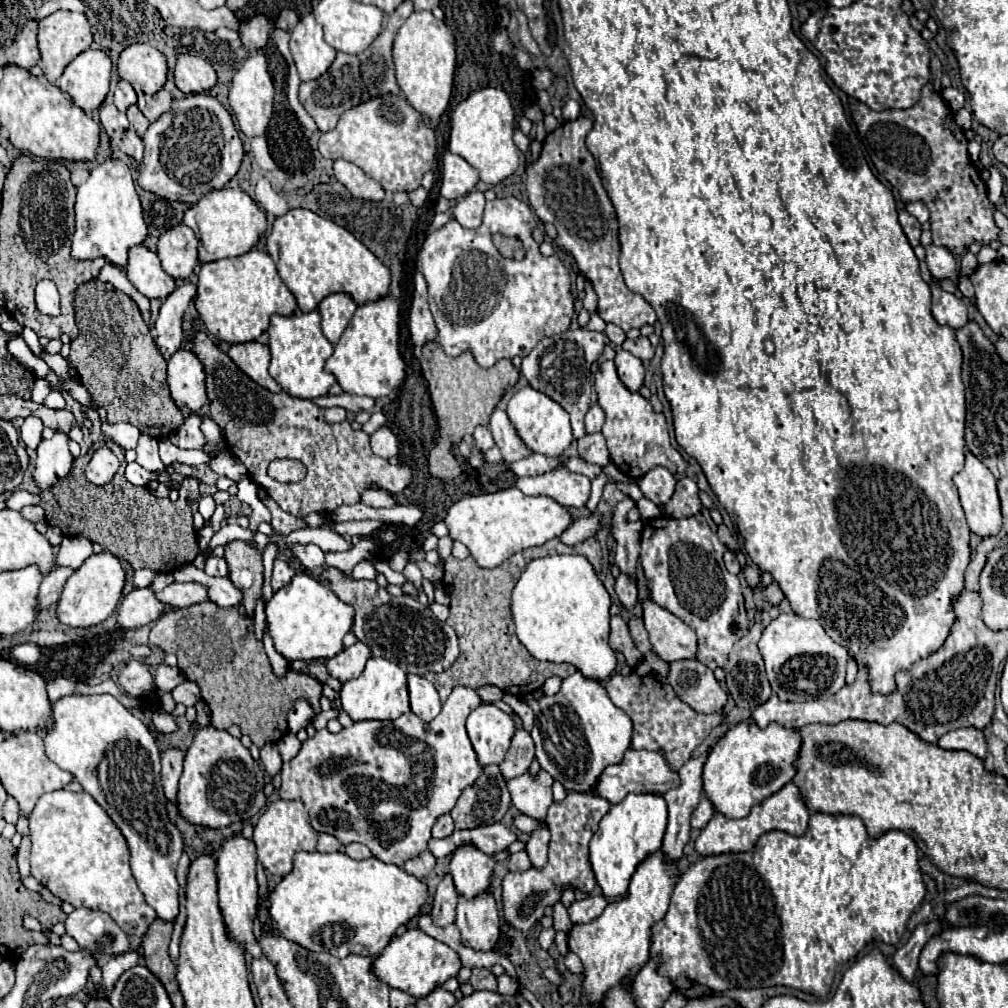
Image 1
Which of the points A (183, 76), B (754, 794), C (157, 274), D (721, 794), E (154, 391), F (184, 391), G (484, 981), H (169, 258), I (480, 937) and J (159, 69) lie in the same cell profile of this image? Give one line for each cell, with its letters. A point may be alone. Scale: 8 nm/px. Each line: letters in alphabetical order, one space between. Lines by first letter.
A
B D
C
E
F
G
H
I
J

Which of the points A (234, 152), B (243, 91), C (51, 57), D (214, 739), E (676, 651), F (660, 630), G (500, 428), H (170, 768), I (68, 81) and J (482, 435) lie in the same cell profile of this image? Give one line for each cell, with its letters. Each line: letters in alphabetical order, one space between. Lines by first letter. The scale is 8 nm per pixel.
A
B
C
D
E F
G
H
I
J

